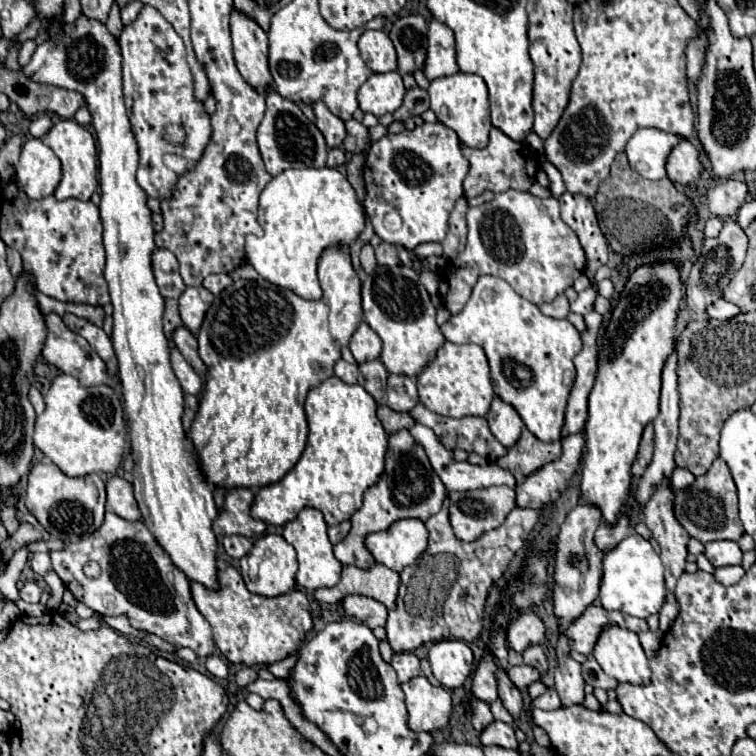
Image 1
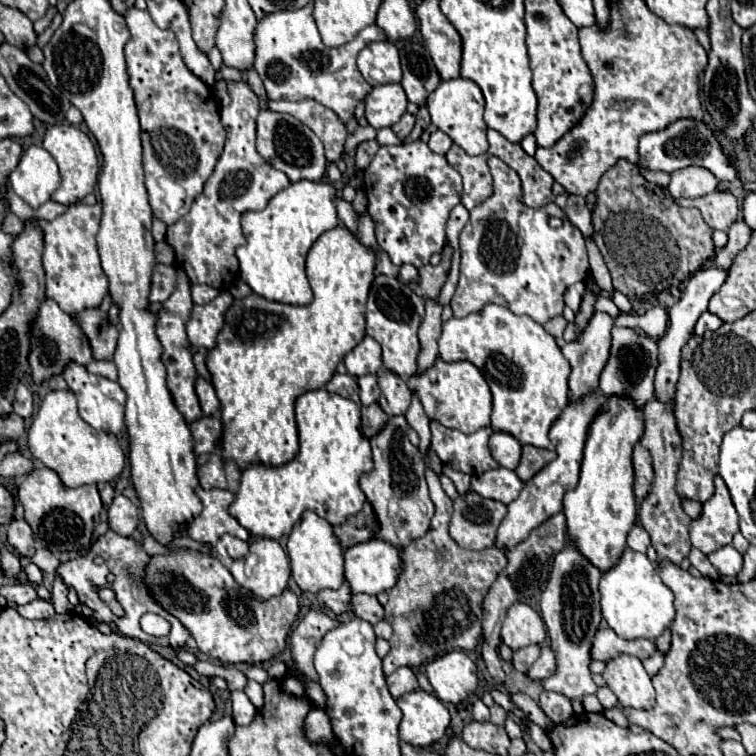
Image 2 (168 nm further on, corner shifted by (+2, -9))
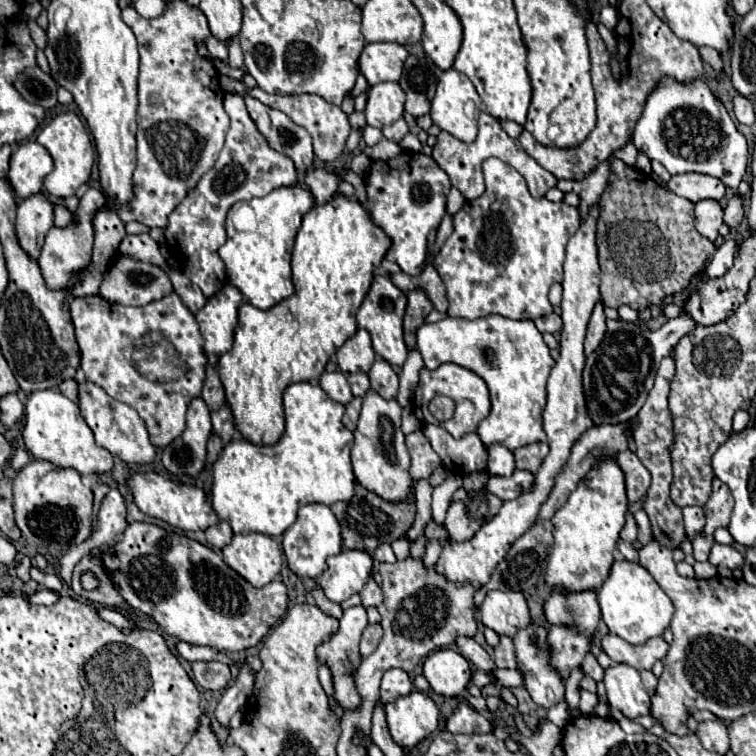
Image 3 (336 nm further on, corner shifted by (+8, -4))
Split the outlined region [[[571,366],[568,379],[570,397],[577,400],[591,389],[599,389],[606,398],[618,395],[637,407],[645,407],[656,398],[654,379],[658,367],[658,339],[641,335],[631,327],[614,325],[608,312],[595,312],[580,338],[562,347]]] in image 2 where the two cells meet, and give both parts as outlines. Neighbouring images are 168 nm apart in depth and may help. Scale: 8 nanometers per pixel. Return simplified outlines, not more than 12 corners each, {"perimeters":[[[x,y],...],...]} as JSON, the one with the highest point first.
{"perimeters":[[[595,312],[580,338],[562,347],[577,400],[599,388],[614,317]],[[612,328],[599,377],[606,398],[656,398],[658,339]]]}

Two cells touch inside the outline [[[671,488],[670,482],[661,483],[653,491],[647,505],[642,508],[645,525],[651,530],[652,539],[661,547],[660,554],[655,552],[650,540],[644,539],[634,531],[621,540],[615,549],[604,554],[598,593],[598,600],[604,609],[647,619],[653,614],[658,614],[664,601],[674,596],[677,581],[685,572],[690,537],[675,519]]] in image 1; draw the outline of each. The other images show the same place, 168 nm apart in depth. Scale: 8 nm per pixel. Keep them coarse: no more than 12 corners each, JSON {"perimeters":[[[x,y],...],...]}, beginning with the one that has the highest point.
{"perimeters":[[[672,484],[653,491],[642,515],[657,541],[668,596],[685,572],[689,534],[674,514]],[[650,540],[604,554],[598,600],[647,619],[669,596]]]}

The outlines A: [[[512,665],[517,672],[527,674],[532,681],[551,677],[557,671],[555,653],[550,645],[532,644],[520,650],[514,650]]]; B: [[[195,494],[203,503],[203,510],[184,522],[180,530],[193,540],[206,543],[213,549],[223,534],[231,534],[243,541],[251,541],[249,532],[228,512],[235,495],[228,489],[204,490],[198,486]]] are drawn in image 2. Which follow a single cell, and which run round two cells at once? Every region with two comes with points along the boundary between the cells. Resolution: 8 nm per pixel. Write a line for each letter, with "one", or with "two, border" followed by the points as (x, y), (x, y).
A: two, border (541, 646), (538, 657), (529, 667), (527, 673)
B: one

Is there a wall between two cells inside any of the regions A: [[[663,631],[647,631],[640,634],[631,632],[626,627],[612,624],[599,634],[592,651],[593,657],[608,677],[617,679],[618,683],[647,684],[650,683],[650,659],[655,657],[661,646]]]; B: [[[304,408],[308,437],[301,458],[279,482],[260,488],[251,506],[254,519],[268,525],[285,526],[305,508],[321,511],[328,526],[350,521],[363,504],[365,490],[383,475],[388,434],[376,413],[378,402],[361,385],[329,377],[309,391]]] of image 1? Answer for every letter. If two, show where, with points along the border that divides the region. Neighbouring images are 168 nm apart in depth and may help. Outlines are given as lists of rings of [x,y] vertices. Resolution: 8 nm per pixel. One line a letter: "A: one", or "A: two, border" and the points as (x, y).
A: two, border (638, 634), (640, 645), (649, 660)
B: one

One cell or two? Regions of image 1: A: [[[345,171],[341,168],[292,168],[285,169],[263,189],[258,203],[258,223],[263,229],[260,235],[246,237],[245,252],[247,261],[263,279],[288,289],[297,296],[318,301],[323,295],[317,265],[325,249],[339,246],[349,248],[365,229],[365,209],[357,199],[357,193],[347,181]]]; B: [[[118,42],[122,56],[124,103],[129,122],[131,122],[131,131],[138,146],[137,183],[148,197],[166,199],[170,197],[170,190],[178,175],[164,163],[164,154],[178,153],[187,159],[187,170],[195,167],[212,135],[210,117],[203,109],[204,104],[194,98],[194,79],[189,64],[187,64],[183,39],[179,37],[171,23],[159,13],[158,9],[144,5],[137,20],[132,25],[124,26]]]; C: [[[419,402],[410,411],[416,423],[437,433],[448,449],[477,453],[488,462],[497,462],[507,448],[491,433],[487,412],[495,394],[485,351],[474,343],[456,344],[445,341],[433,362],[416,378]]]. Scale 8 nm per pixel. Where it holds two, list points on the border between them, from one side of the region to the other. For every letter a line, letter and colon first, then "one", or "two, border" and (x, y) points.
A: one
B: one
C: two, border (419, 402), (422, 402), (434, 412), (445, 416), (485, 416)

